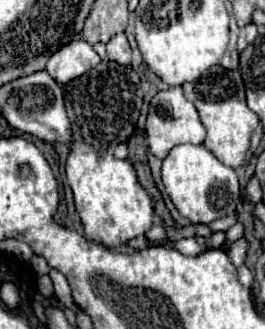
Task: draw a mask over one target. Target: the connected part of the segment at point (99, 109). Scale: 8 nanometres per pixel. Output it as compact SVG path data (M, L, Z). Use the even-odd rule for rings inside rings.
M103 60L99 66L87 70L81 78L71 80L65 88L65 108L67 108L67 116L71 120L71 132L73 132L73 142L71 142L69 158L65 164L67 184L73 190L75 208L81 216L87 238L101 242L109 248L117 248L145 234L151 228L151 220L153 220L153 202L147 196L147 192L141 188L141 184L137 182L135 168L127 160L117 160L113 156L113 150L121 142L127 142L133 136L137 128L141 104L143 104L141 76L131 66L121 66L111 60Z

